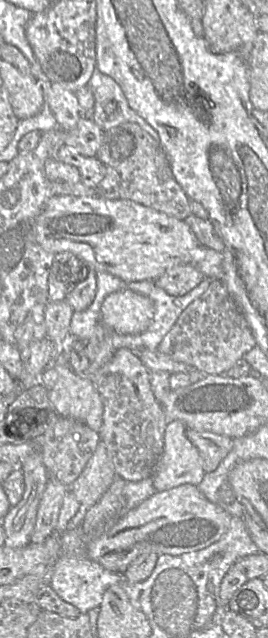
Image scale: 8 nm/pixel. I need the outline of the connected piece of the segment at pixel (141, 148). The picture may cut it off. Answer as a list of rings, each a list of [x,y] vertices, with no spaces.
[[[123,123],[105,132],[103,142],[98,150],[97,158],[106,166],[115,169],[120,176],[119,199],[130,200],[143,206],[155,209],[179,220],[185,220],[192,214],[190,199],[176,181],[170,162],[158,138],[143,130],[136,123]]]

